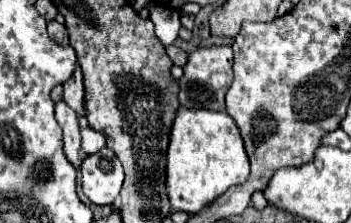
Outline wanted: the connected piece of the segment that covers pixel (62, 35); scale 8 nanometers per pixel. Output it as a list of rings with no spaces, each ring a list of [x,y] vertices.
[[[50,21],[50,23],[48,23],[48,33],[50,33],[50,37],[52,37],[56,43],[60,43],[60,45],[66,45],[66,43],[68,43],[68,31],[66,31],[66,27],[60,25],[58,21]]]

